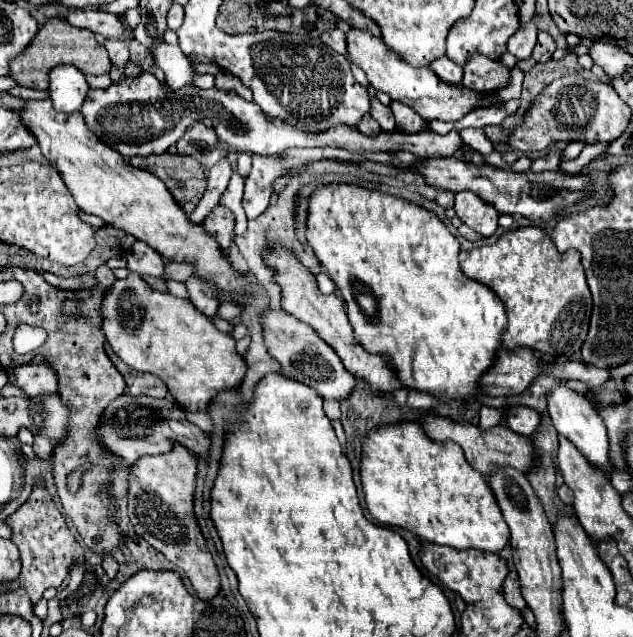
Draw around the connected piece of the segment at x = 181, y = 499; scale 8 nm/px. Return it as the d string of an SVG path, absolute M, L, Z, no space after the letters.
M175 446L169 454L143 456L129 476L129 518L137 536L177 564L191 580L201 600L211 600L219 594L221 580L193 512L195 488L197 458L185 446Z

